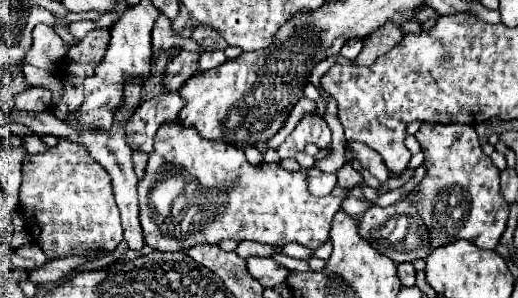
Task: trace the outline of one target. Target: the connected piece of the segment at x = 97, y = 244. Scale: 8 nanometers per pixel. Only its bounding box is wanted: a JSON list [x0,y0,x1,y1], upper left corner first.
[19,140,123,260]

